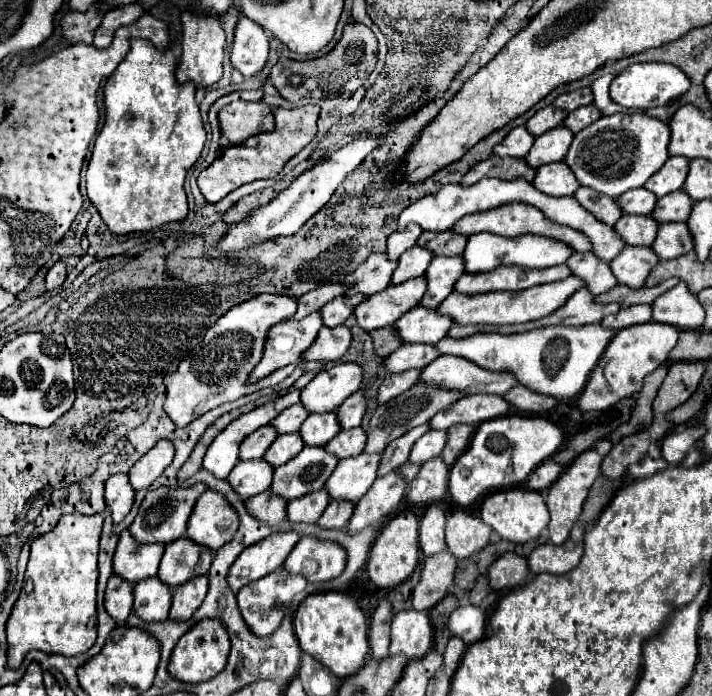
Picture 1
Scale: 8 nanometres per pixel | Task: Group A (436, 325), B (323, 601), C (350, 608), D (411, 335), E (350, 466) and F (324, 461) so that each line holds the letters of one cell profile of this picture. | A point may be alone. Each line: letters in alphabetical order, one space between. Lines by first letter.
A D
B C
E
F

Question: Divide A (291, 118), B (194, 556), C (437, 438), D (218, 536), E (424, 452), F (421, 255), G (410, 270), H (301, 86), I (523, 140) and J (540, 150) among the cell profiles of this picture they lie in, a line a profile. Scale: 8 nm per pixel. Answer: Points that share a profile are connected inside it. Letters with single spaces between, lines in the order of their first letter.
A
B
C E
D
F G
H
I
J

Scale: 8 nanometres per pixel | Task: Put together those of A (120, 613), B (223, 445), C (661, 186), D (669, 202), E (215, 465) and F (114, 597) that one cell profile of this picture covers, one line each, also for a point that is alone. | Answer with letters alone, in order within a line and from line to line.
A F
B E
C
D

